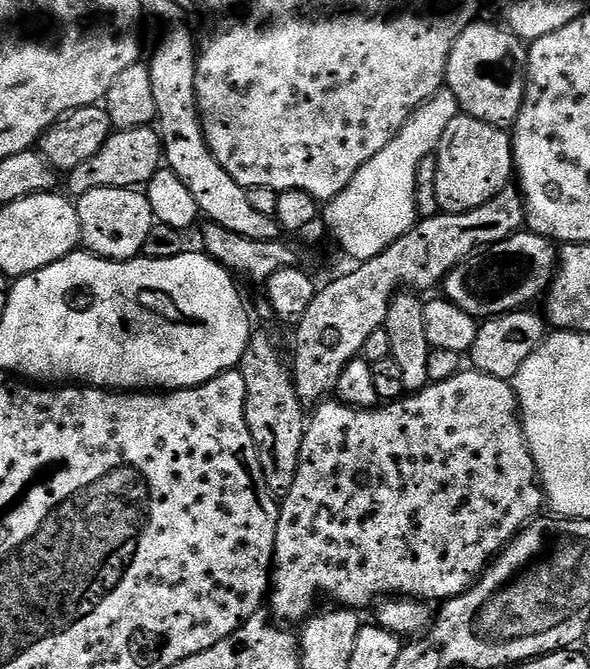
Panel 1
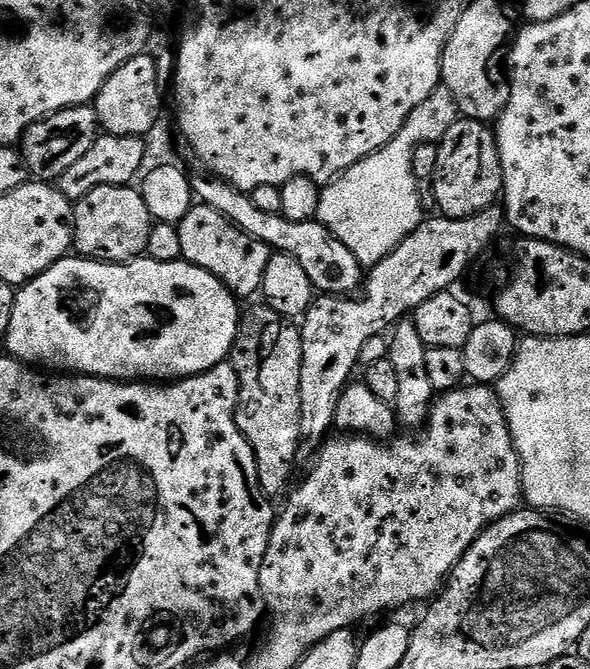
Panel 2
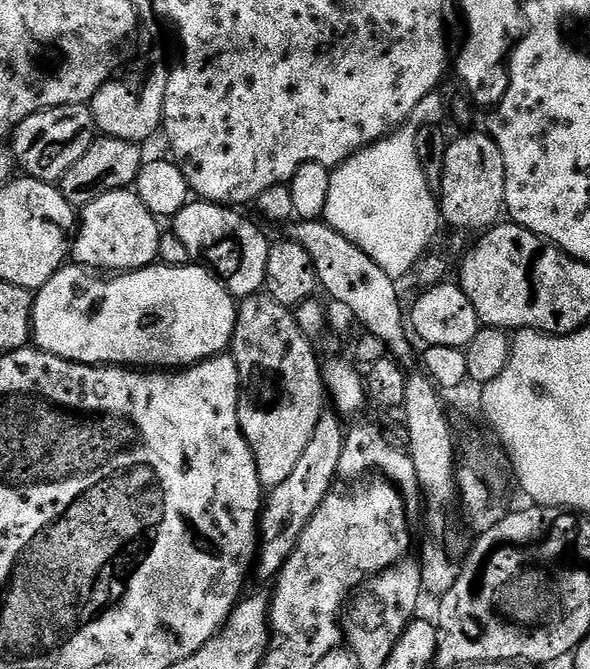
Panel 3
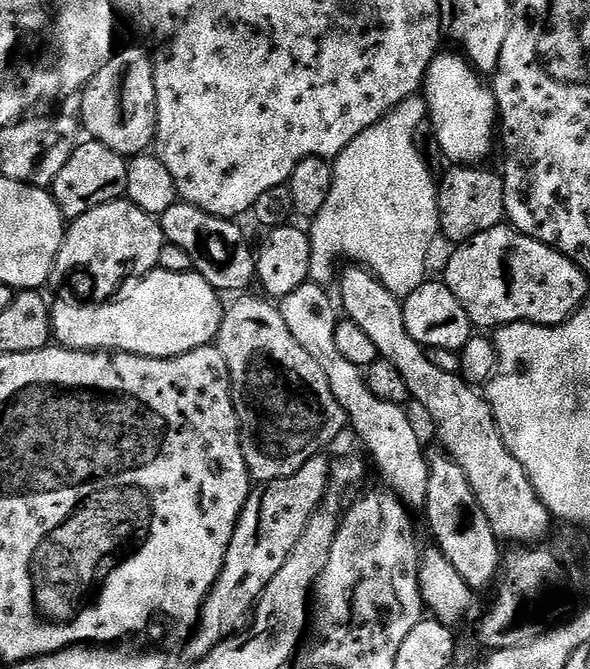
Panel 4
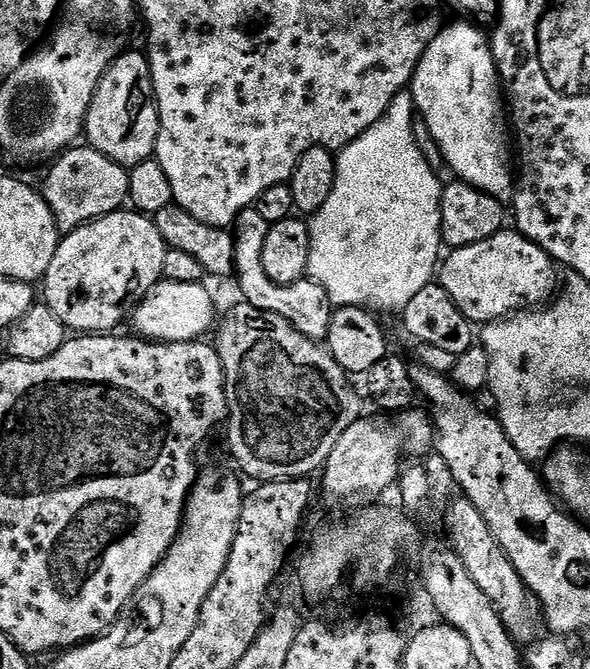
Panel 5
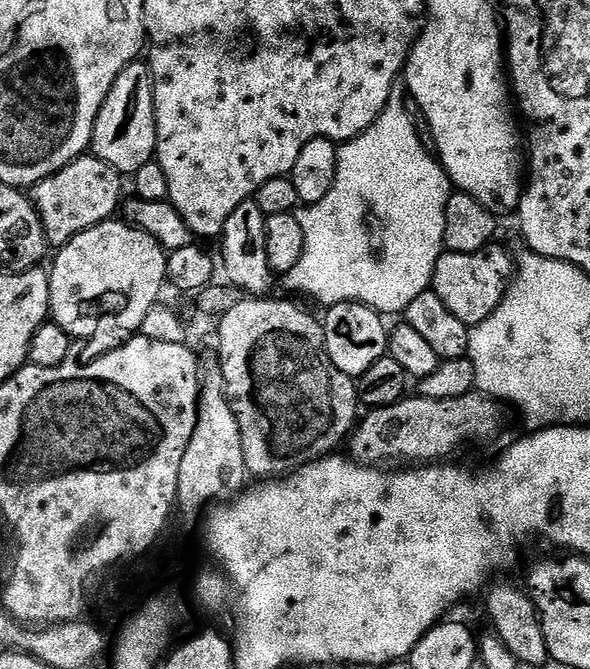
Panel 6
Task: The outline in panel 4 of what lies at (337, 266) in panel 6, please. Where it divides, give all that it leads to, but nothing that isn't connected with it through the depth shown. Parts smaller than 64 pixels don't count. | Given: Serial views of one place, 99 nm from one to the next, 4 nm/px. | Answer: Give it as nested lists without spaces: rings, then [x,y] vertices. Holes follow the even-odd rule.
[[[423,95],[406,98],[394,110],[390,110],[370,130],[362,130],[346,150],[335,157],[332,173],[334,186],[330,186],[330,198],[326,206],[318,210],[311,221],[312,267],[311,279],[317,285],[328,286],[337,279],[336,259],[344,255],[348,262],[363,266],[376,275],[376,279],[386,286],[395,296],[408,296],[415,290],[418,282],[429,275],[428,255],[432,252],[432,243],[440,232],[440,207],[436,201],[437,181],[432,180],[433,169],[425,162],[416,148],[416,131],[428,120],[428,104]]]

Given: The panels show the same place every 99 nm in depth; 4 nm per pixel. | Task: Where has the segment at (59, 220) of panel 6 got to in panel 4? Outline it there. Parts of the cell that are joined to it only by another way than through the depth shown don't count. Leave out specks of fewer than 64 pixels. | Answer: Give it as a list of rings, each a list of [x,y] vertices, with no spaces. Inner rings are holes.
[[[88,138],[77,146],[74,154],[70,154],[70,162],[62,166],[50,191],[58,202],[65,221],[71,222],[98,206],[106,206],[121,199],[126,193],[127,173],[128,160],[122,154],[110,150],[110,146],[102,146],[102,142]]]

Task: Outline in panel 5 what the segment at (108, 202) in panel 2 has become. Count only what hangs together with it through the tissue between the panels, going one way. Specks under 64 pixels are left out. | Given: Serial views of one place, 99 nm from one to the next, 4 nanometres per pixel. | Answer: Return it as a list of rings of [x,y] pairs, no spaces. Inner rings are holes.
[[[121,210],[119,212],[111,212],[106,214],[102,218],[90,221],[89,224],[84,224],[78,230],[67,233],[61,239],[58,250],[54,254],[54,262],[50,262],[50,270],[46,270],[44,279],[42,281],[42,287],[44,287],[44,296],[42,296],[43,303],[50,306],[50,310],[54,310],[54,314],[58,314],[58,318],[62,318],[62,322],[68,329],[76,334],[108,334],[116,328],[120,323],[125,323],[126,312],[124,316],[124,303],[131,298],[132,295],[136,295],[136,298],[143,298],[147,296],[148,291],[156,287],[161,283],[164,271],[162,270],[162,262],[166,262],[166,254],[169,247],[167,242],[162,238],[162,234],[158,234],[158,226],[155,219],[151,215],[138,212],[135,210]]]

